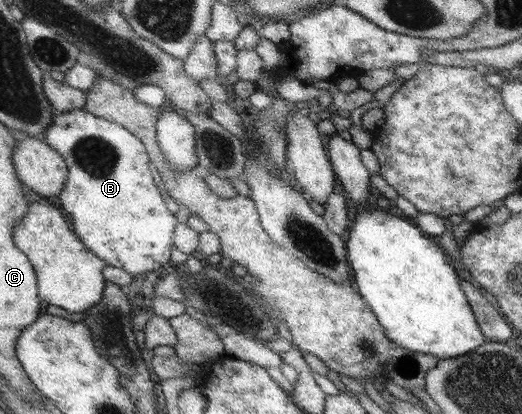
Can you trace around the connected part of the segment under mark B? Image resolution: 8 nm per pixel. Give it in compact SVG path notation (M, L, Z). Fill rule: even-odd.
M76 109L56 116L54 125L44 138L54 149L67 159L70 179L62 195L62 209L73 223L84 243L100 255L109 266L128 272L131 276L141 276L162 267L170 260L170 244L175 236L176 218L164 204L164 198L156 186L156 178L150 172L150 160L141 139L136 138L126 127L107 118L92 113L88 109Z

